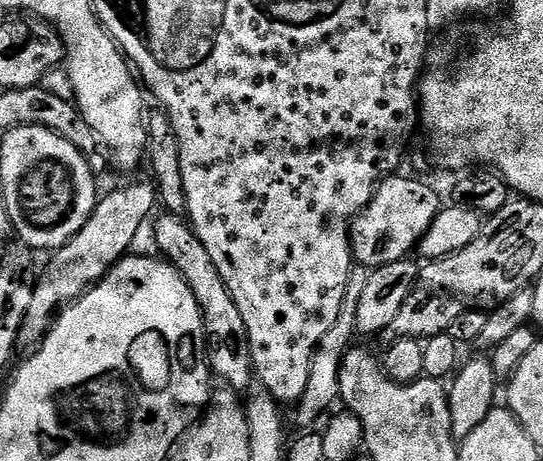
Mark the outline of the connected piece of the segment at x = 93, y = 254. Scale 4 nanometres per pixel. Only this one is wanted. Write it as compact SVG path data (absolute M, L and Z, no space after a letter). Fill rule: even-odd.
M152 186L125 187L122 191L113 191L110 195L102 194L98 198L83 229L79 229L79 233L71 237L71 241L52 252L50 259L53 260L34 282L31 305L27 305L27 313L17 334L18 344L40 343L53 326L59 312L81 298L94 283L99 283L103 276L108 275L118 259L122 258L130 250L128 247L136 241L137 234L141 231L141 222L149 214L148 219L154 214L153 202L156 204L158 199L159 196Z

